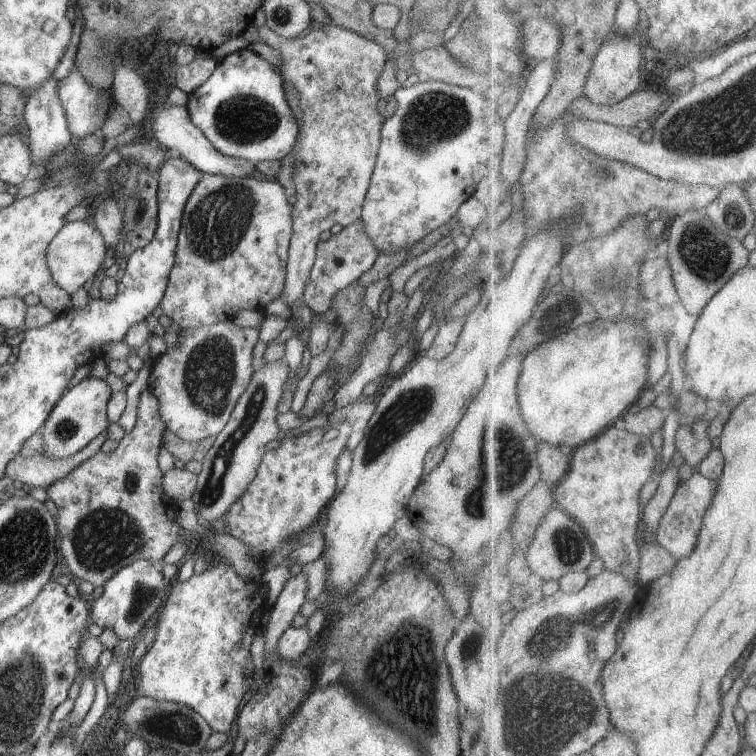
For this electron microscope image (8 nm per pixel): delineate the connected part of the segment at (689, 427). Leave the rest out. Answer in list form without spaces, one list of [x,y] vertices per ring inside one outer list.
[[[712,420],[681,424],[675,437],[677,450],[684,454],[688,465],[696,468],[704,463],[714,449],[714,438],[710,436]]]

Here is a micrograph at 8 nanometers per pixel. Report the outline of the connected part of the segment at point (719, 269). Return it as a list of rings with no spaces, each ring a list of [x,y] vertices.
[[[692,210],[673,217],[667,238],[670,241],[669,260],[674,270],[676,286],[687,311],[701,316],[708,304],[740,273],[750,266],[750,250],[738,238],[730,238],[706,214]]]

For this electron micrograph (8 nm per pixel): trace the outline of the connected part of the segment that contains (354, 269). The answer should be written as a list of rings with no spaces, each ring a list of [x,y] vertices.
[[[361,219],[344,227],[342,232],[332,235],[326,242],[320,242],[317,245],[316,261],[302,294],[303,301],[312,310],[312,314],[323,316],[332,307],[332,298],[336,296],[336,292],[359,280],[362,274],[374,266],[378,256],[378,250],[368,238]]]

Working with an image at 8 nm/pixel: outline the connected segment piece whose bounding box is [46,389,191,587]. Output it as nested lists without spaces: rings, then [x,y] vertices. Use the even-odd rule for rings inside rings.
[[[149,389],[144,390],[140,395],[136,425],[132,432],[118,442],[116,450],[110,454],[99,451],[46,489],[49,499],[58,507],[58,548],[74,581],[88,581],[94,587],[104,586],[116,572],[132,562],[141,559],[160,562],[177,542],[183,540],[190,546],[190,532],[181,528],[174,520],[177,502],[170,500],[162,490],[163,471],[159,468],[157,458],[163,447],[166,428],[156,396]]]

